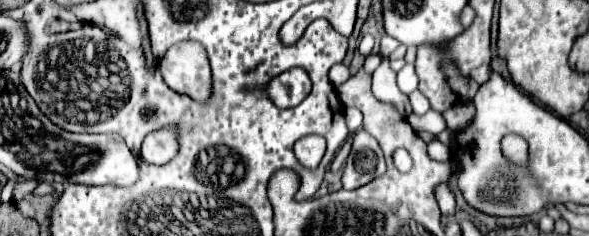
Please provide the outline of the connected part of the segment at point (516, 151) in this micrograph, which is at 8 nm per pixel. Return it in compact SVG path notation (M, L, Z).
M507 135L501 141L502 151L507 157L513 158L513 165L527 167L529 155L527 155L527 141L519 135Z

